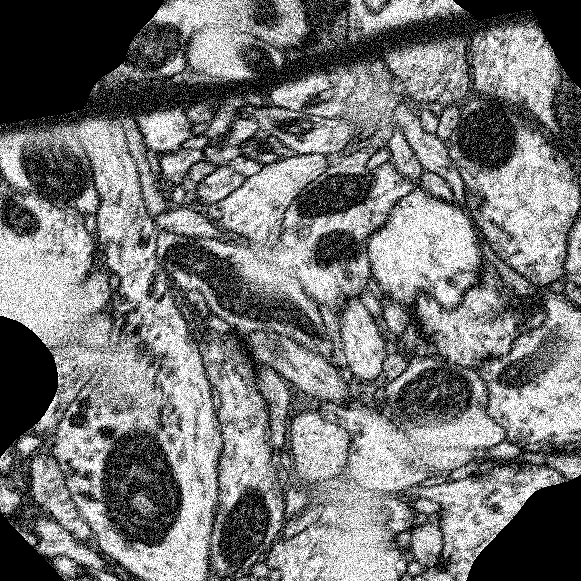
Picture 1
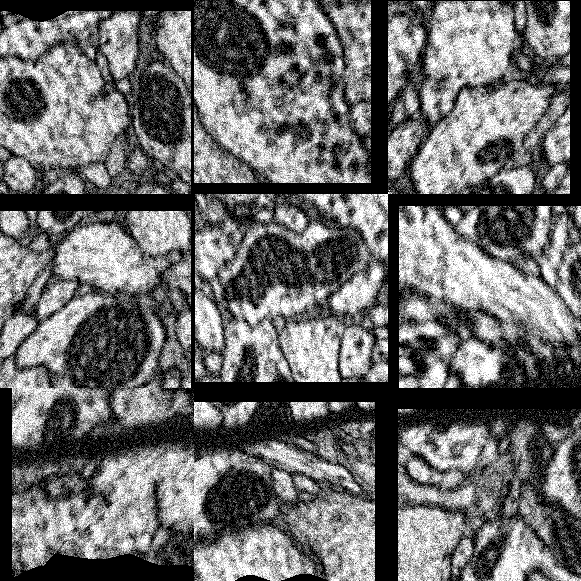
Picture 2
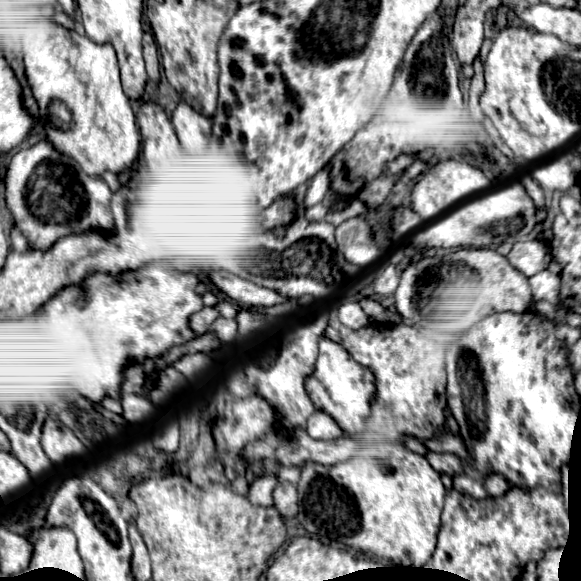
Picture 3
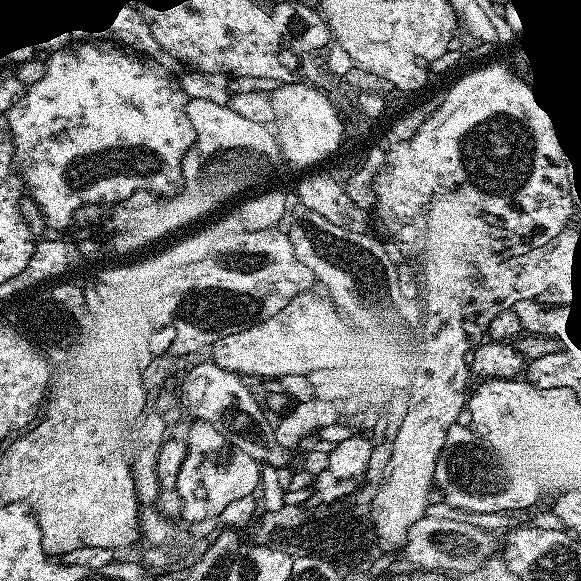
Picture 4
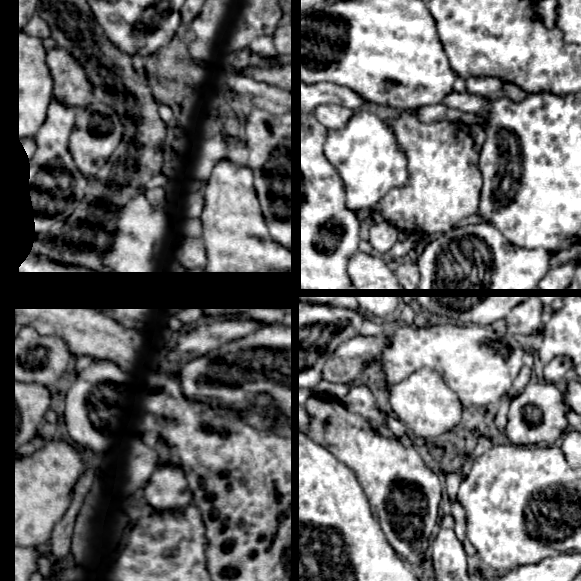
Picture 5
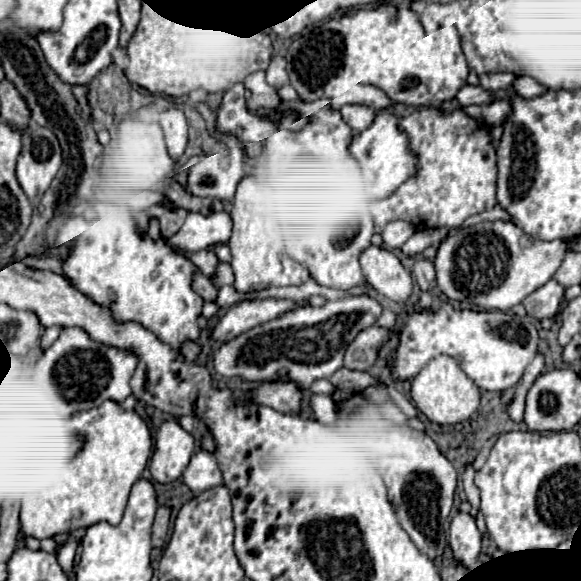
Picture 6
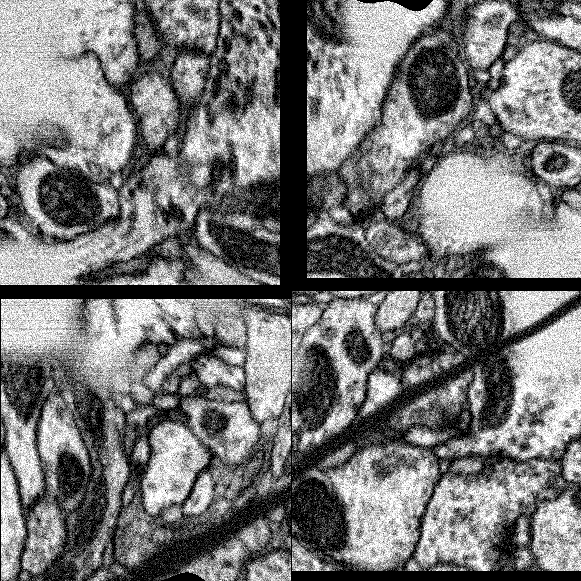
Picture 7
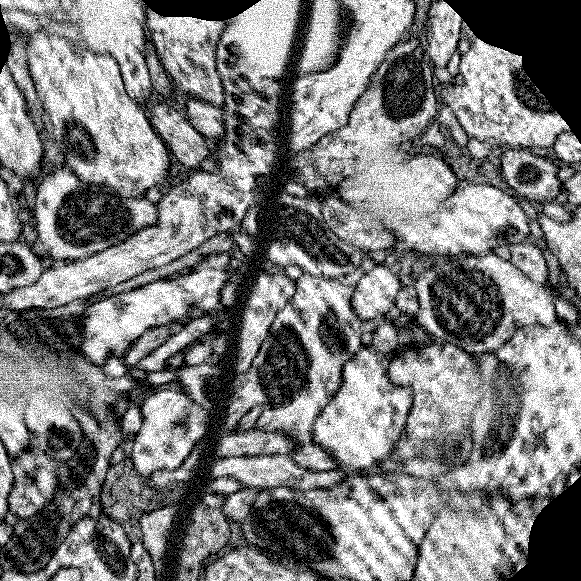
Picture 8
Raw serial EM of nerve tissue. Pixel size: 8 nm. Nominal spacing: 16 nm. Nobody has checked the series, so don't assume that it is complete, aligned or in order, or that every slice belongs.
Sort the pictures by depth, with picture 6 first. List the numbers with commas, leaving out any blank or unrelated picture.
6, 3, 5, 7, 8, 1, 4, 2

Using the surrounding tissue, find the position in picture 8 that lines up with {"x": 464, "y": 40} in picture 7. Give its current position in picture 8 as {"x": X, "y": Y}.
{"x": 429, "y": 40}

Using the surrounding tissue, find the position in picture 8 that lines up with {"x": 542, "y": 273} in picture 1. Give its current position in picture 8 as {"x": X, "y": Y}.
{"x": 427, "y": 495}

